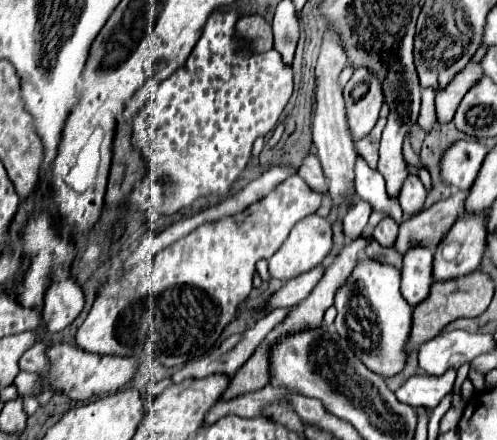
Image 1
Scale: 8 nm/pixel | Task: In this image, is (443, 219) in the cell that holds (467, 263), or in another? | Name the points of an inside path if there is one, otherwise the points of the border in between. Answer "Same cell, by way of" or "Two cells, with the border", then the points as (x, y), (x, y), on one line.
Two cells, with the border (434, 250), (441, 242), (441, 239), (449, 232), (449, 229), (455, 224), (455, 221), (458, 221), (463, 216)

